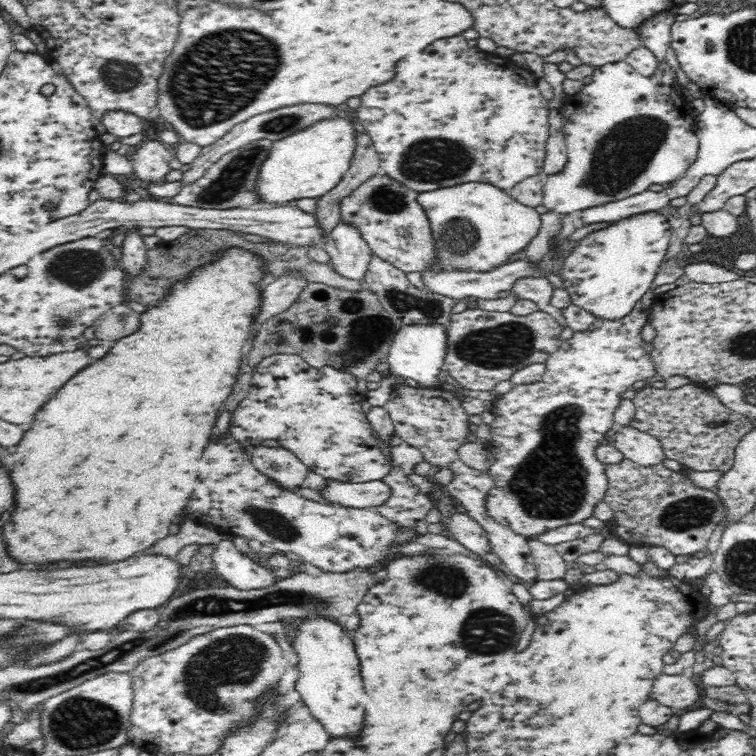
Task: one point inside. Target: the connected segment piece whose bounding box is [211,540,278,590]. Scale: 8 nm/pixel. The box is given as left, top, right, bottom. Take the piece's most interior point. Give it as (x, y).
(240, 572)

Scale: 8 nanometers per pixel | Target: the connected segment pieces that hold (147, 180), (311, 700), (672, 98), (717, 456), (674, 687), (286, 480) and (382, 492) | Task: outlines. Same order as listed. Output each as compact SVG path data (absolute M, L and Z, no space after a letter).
M150 140L139 145L132 156L133 175L144 185L164 182L171 170L170 160L174 158L174 151L168 150L162 141Z
M309 617L296 629L299 634L294 634L291 641L292 650L300 658L295 689L331 738L358 738L364 728L364 704L368 698L364 692L360 659L350 632L340 622L324 617Z
M625 61L614 62L605 66L600 66L600 69L595 69L592 76L592 81L583 86L583 89L574 95L568 95L564 98L562 106L559 108L559 114L563 118L562 133L565 137L565 146L568 155L568 162L564 168L552 175L548 175L547 181L543 186L543 204L549 211L559 212L560 214L577 214L582 209L600 206L609 202L628 198L645 190L652 184L674 183L680 180L686 174L686 171L696 160L699 141L696 134L695 112L692 105L684 96L684 91L677 83L676 72L672 70L672 66L666 61L659 62L658 69L654 75L648 77L634 71Z
M692 383L675 389L658 389L649 384L636 390L635 413L630 425L656 437L665 458L676 460L683 468L708 472L730 470L735 461L735 448L754 426L747 416L728 408L715 392Z
M660 673L652 682L649 698L674 710L690 710L699 707L700 691L701 688L687 673L678 675Z
M258 446L249 450L251 463L264 475L287 490L304 486L309 468L284 447Z
M327 480L326 487L319 494L330 505L346 509L368 509L382 506L392 496L392 490L383 481L352 483Z

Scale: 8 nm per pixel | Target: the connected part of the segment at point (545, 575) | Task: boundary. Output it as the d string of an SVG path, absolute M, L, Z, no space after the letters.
M530 539L529 548L536 565L536 581L560 580L564 578L567 572L567 562L555 551L554 545Z

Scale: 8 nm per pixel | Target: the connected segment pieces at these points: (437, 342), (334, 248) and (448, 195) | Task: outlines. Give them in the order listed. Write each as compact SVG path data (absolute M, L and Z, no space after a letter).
M402 325L400 330L394 335L390 350L384 360L383 369L387 371L380 381L380 387L375 390L367 390L365 398L372 405L383 405L389 398L389 392L395 386L396 376L410 378L417 382L418 387L442 389L442 383L438 379L438 374L442 373L444 366L444 356L448 348L448 335L446 326L429 325Z
M345 222L338 223L327 234L322 247L330 256L329 264L340 277L364 281L373 252L357 228Z
M465 182L440 187L419 193L416 200L428 215L436 243L436 260L428 272L490 272L506 263L512 254L525 250L540 228L540 214L534 208L518 202L500 187L488 183Z

